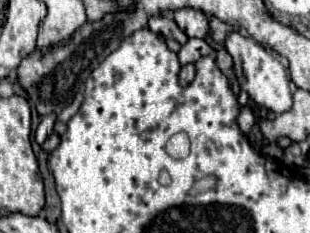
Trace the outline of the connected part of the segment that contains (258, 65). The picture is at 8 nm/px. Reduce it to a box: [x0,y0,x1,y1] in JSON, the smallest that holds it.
[226,32,292,114]

